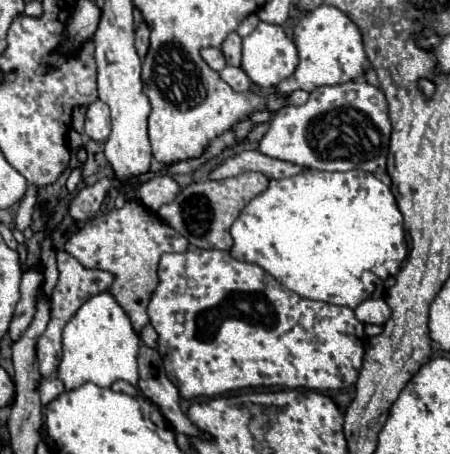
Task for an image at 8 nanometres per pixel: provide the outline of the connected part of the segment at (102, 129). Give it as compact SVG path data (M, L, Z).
M100 99L88 107L86 135L94 141L106 141L110 135L110 109Z

